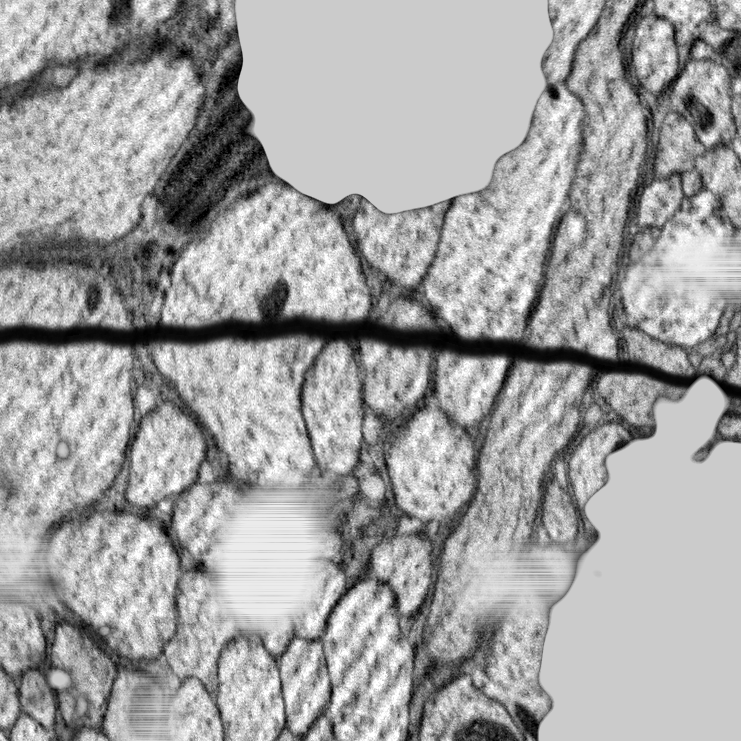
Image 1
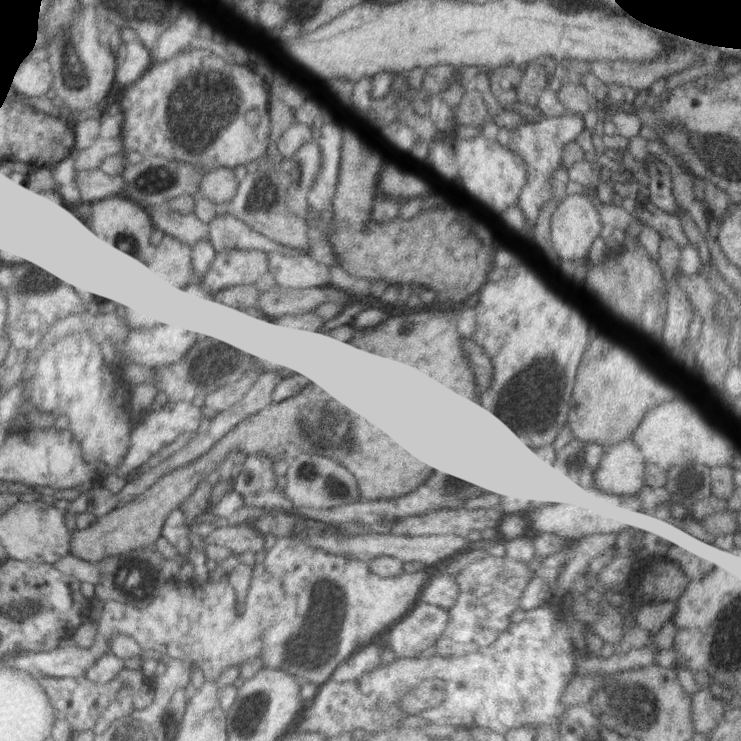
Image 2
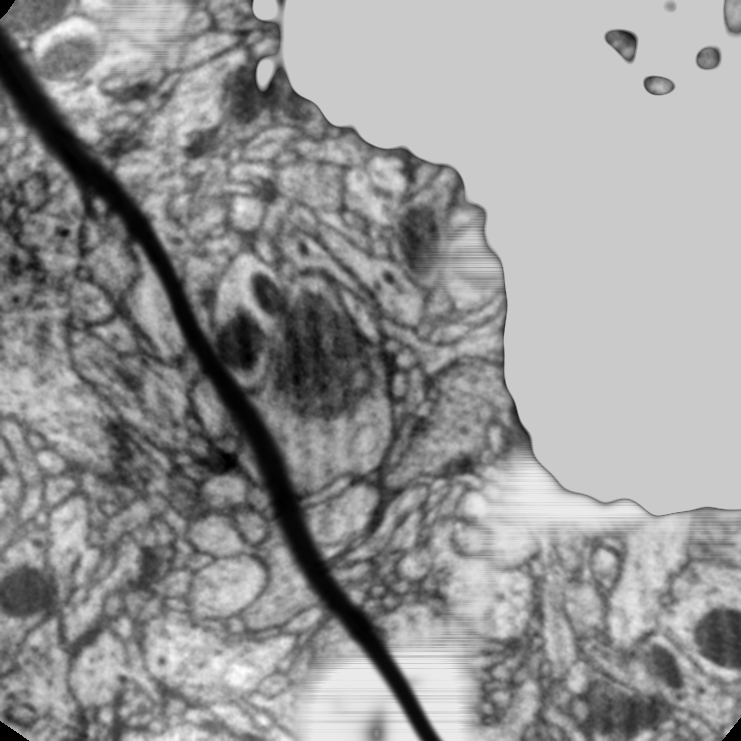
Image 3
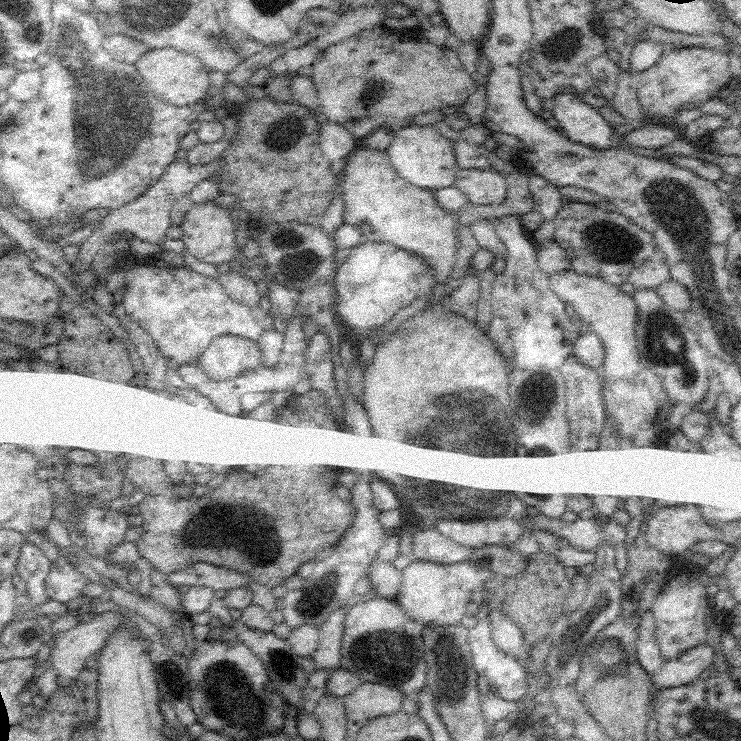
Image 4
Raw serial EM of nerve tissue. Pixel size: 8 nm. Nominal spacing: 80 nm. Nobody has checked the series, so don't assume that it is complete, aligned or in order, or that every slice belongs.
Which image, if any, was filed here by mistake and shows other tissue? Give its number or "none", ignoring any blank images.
1

